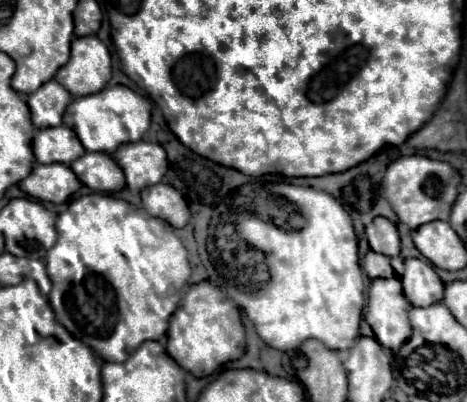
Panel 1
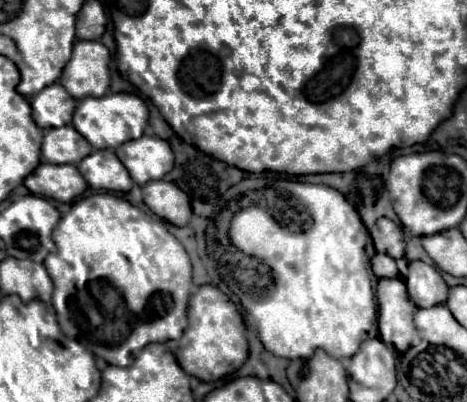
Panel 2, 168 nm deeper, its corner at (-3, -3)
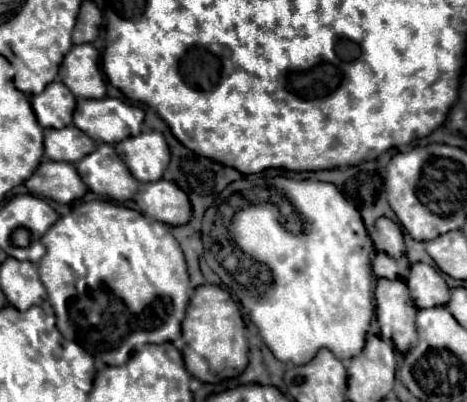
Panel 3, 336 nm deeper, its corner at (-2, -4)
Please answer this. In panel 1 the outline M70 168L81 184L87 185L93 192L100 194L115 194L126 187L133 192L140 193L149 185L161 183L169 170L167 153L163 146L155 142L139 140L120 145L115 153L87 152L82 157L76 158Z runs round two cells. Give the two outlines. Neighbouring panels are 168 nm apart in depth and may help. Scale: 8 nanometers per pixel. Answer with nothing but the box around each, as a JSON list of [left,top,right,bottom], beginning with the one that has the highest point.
[[111,140,169,193],[70,152,126,194]]

